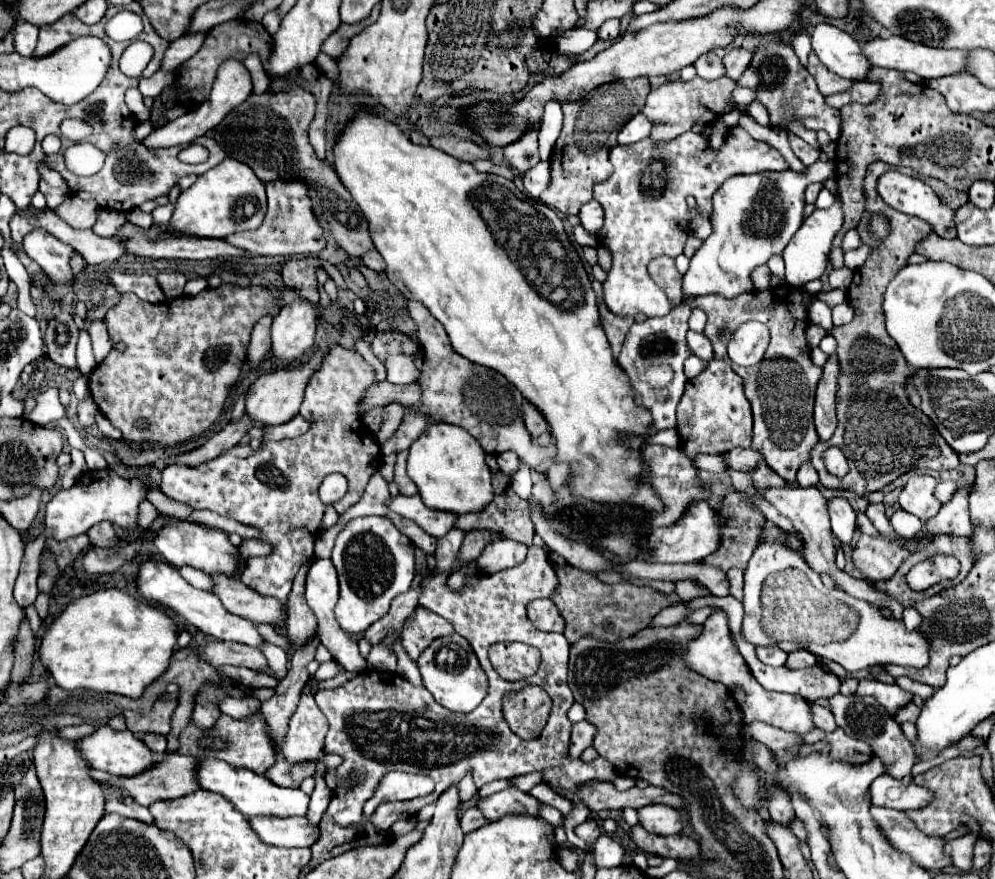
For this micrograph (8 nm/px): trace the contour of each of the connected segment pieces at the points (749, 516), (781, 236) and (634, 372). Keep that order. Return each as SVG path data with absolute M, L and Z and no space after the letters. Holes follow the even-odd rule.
M730 492L718 510L718 524L720 524L720 532L722 532L722 542L720 548L710 554L708 558L702 560L702 564L710 564L714 568L720 568L722 572L728 572L730 568L740 568L746 570L746 564L752 556L752 552L756 550L758 542L760 542L760 534L766 526L766 518L764 514L752 504L750 496L744 492Z
M814 162L802 174L784 170L770 174L736 174L728 178L712 198L712 226L714 232L704 240L698 252L690 260L690 268L684 274L684 296L702 296L702 294L722 294L726 298L736 298L738 294L754 290L752 272L758 266L766 266L772 256L782 256L782 250L796 234L804 220L804 190L812 182L822 182L836 174L834 162ZM764 186L776 186L780 194L780 214L782 224L770 234L752 234L748 230L748 220L754 210L756 198Z
M680 304L662 318L646 318L640 324L632 324L618 356L618 364L630 380L638 406L644 406L652 414L652 432L676 428L676 404L684 392L684 384L688 382L682 370L684 360L690 356L686 344L688 318L690 308L686 304Z

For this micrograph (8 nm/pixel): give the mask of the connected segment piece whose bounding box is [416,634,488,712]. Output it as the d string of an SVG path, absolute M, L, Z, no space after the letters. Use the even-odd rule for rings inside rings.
M452 634L452 636L444 636L444 638L438 638L434 640L418 658L418 668L420 668L420 674L422 674L422 682L424 686L432 692L432 696L436 698L438 704L442 704L444 708L452 710L452 712L472 712L486 696L488 692L488 678L484 674L484 670L478 666L478 658L474 658L474 650L470 650L470 644L466 638L458 636L458 634ZM450 642L456 642L458 646L462 646L468 654L468 658L462 662L462 664L454 664L452 668L440 668L436 664L436 652L442 648L442 646L448 646Z

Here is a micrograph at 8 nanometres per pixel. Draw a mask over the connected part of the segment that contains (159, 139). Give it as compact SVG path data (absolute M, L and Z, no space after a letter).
M226 60L220 70L218 70L218 76L214 80L214 86L212 86L212 92L210 92L210 98L206 102L202 102L196 110L188 112L188 114L182 114L180 118L176 120L170 120L166 122L164 126L160 128L154 128L144 140L142 144L146 148L170 148L170 146L178 146L178 144L190 144L192 140L196 140L198 136L204 136L208 130L212 130L214 126L218 126L222 122L222 118L236 106L240 106L248 94L252 92L252 80L250 80L250 72L244 68L242 62L232 62L232 60Z

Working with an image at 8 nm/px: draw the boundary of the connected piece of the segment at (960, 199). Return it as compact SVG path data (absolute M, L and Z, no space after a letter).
M924 178L924 182L938 194L940 202L942 202L942 204L948 204L950 208L958 208L960 204L966 204L966 202L968 202L968 194L966 194L966 192L956 192L956 190L944 186L940 180Z

